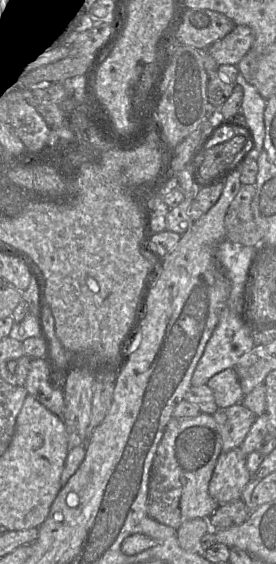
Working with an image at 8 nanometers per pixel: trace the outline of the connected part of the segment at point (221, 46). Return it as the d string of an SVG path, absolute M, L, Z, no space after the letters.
M236 25L228 35L213 43L208 51L219 65L238 65L252 48L253 42L252 29L246 25Z

